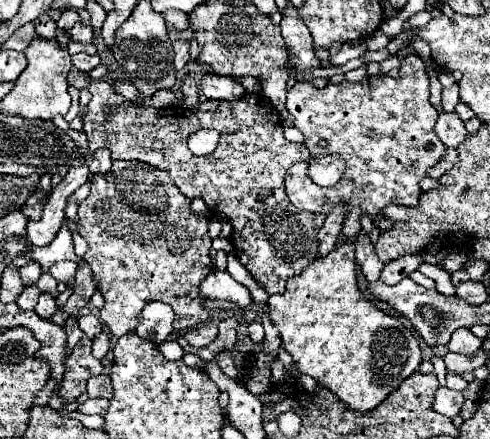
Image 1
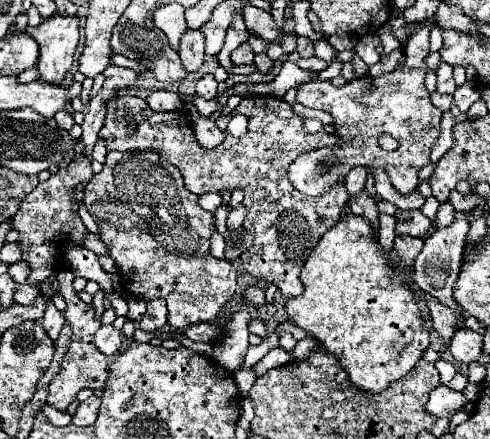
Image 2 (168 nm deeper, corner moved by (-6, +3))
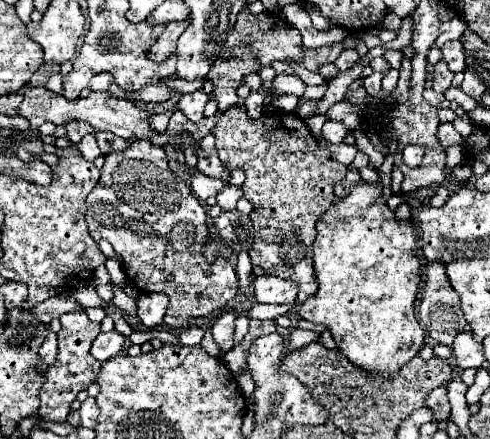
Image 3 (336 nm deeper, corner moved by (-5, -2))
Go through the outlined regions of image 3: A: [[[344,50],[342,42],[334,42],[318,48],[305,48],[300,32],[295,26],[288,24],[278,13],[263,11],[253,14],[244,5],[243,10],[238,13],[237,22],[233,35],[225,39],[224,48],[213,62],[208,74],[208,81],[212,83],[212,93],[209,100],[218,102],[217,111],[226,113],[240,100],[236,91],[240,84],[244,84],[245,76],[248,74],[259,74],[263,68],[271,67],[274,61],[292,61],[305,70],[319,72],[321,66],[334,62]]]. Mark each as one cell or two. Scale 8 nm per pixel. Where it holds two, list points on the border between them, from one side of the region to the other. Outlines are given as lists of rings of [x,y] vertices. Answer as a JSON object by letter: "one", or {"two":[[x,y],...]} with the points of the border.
{"A":"one"}

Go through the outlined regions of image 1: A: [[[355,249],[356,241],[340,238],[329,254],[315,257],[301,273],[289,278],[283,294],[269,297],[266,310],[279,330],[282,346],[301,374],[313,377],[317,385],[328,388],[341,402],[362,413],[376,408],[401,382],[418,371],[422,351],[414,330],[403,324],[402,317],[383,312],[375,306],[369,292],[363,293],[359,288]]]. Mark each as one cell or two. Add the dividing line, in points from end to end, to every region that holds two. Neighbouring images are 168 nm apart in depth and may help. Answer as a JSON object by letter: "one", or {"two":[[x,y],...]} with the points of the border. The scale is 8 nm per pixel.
{"A":"one"}

